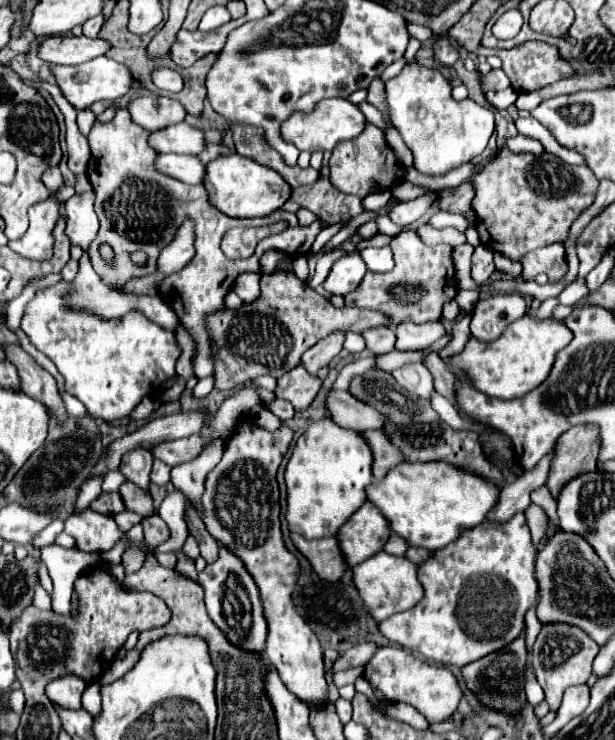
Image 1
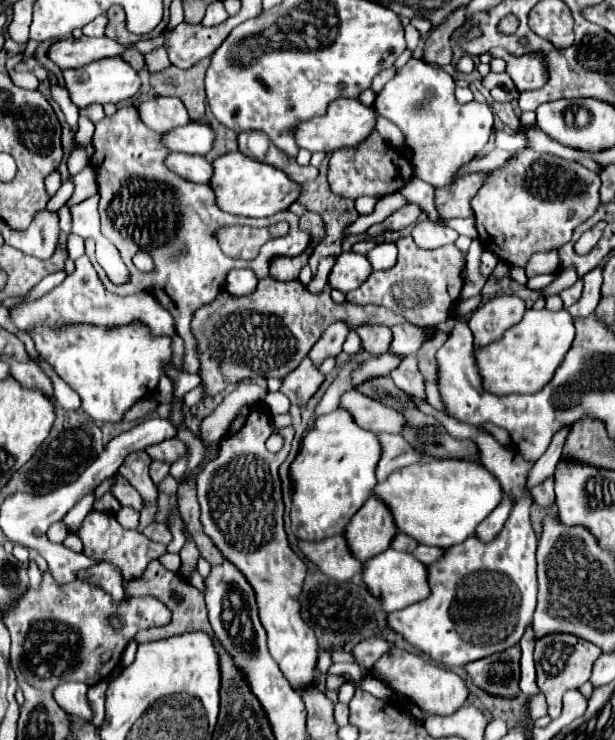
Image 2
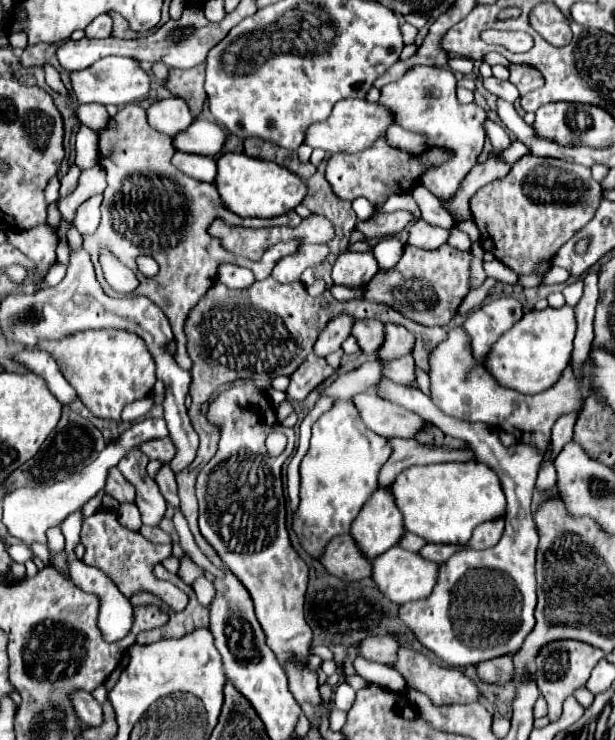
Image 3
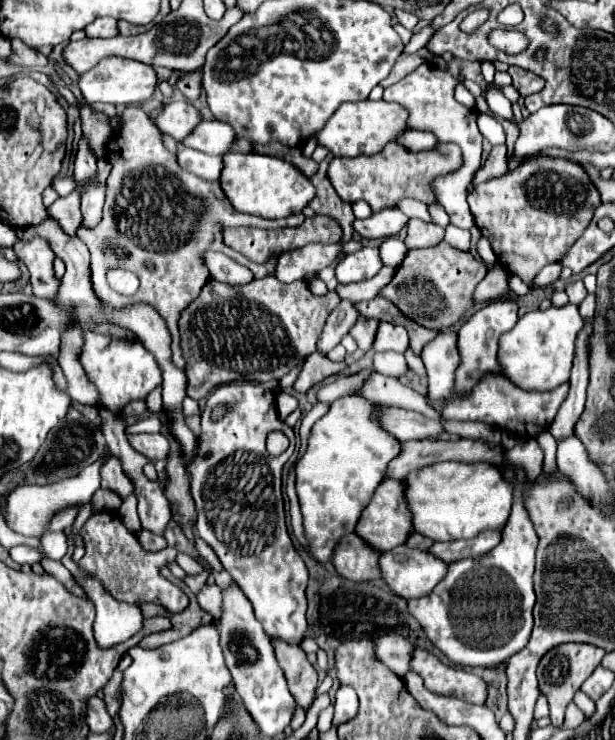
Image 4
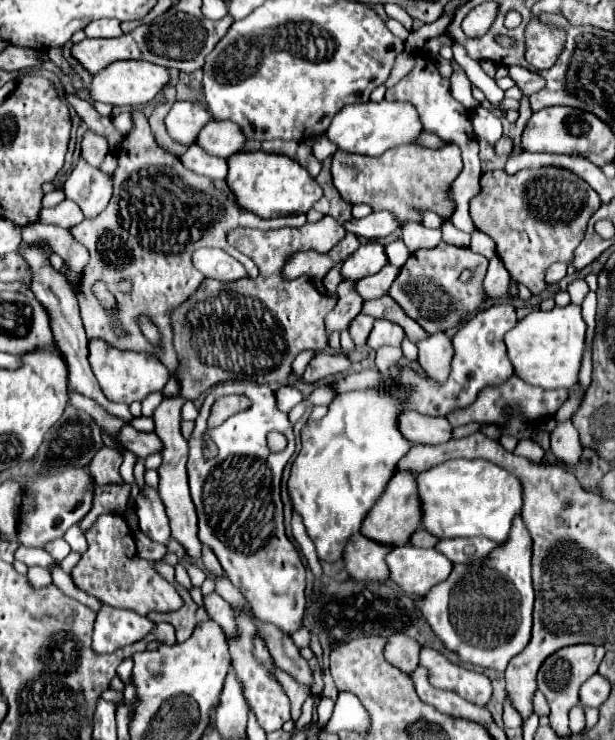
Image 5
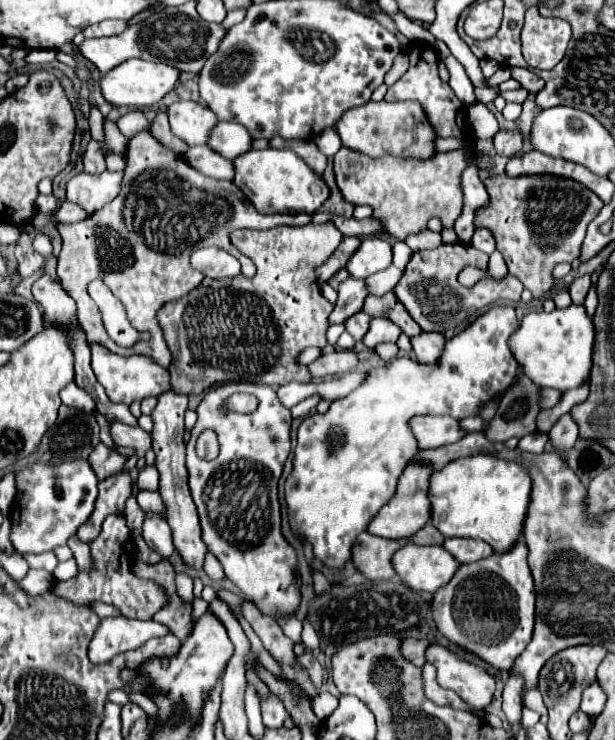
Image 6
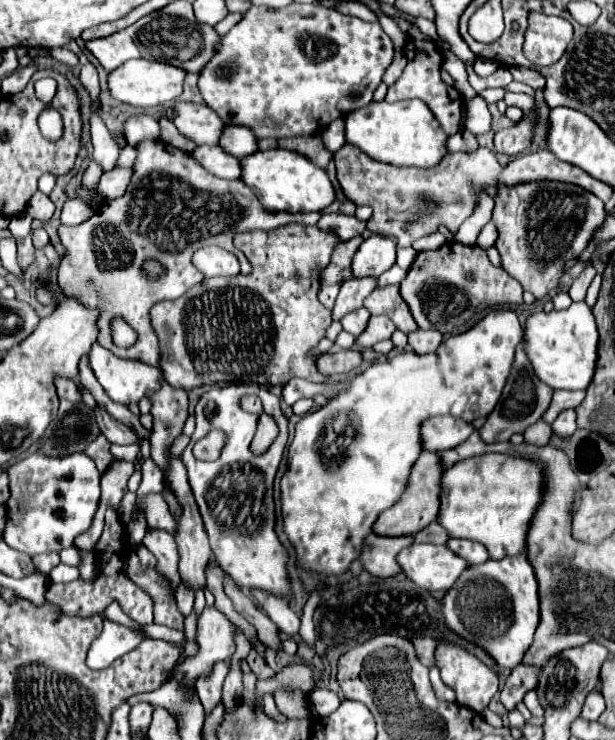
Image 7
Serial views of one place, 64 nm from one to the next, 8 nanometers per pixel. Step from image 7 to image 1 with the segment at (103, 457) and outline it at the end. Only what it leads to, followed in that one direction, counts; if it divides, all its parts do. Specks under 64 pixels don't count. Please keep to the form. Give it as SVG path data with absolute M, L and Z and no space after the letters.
M124 482L120 488L118 488L120 496L122 496L122 502L128 510L140 514L140 516L150 516L154 512L154 506L152 506L152 496L150 492L142 490L142 488L136 488L132 482Z

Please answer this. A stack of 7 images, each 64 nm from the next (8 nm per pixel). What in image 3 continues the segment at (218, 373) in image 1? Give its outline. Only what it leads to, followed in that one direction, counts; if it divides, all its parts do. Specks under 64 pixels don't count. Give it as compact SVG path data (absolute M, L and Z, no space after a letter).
M266 278L246 290L230 290L214 284L188 312L184 322L188 356L192 358L190 396L194 406L202 406L218 394L220 386L240 378L272 380L276 376L290 376L312 352L326 322L334 314L340 314L340 310L348 310L358 320L378 318L382 322L390 322L392 312L386 304L366 300L338 302L328 290L312 298L302 282L280 284L274 278Z

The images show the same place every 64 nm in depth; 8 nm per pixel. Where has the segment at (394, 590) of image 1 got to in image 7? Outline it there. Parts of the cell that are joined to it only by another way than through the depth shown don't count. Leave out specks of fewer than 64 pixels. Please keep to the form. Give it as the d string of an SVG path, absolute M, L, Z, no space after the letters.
M414 544L410 550L402 550L398 562L416 586L430 592L450 590L470 566L448 546L436 544Z

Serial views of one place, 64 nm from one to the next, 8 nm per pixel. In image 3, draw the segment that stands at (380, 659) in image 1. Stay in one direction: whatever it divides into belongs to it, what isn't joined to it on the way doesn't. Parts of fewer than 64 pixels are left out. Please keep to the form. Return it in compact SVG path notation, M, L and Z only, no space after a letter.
M412 648L400 650L396 670L406 678L406 684L422 690L426 696L430 696L430 700L434 704L452 704L452 702L468 704L468 702L478 702L478 698L480 698L480 688L476 686L476 682L470 680L466 674L462 674L458 668L440 666L440 664L432 662L428 656L424 656L422 652L412 650Z

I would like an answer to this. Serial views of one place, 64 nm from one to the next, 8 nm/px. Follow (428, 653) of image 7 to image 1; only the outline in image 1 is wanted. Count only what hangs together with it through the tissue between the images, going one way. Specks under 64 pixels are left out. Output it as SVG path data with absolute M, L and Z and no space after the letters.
M362 642L358 646L352 646L350 650L346 650L342 654L340 660L336 660L334 672L346 670L346 668L356 668L356 666L366 666L378 650L380 650L380 646L374 642Z

